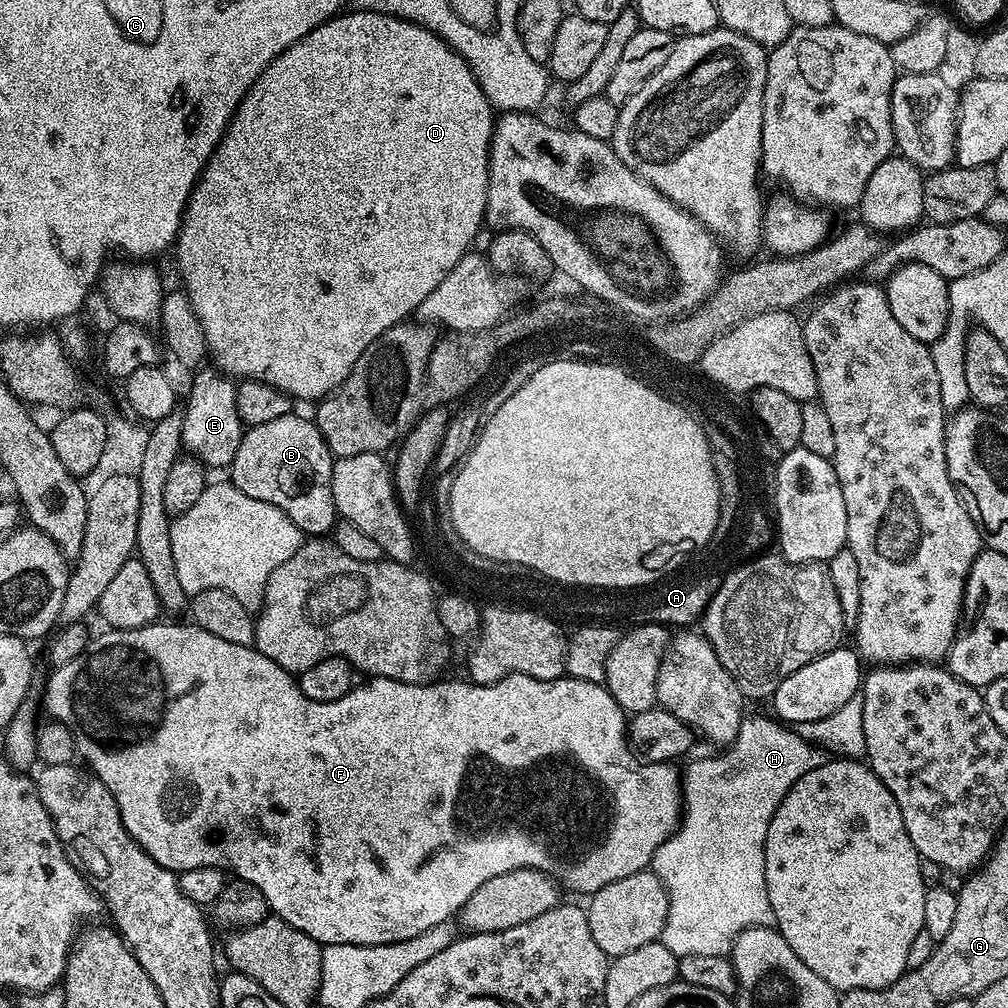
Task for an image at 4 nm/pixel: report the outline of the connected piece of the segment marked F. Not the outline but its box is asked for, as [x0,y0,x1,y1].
[42,622,682,945]

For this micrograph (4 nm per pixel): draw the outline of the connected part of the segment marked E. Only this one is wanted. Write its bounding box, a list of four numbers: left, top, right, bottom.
[178,366,245,469]

